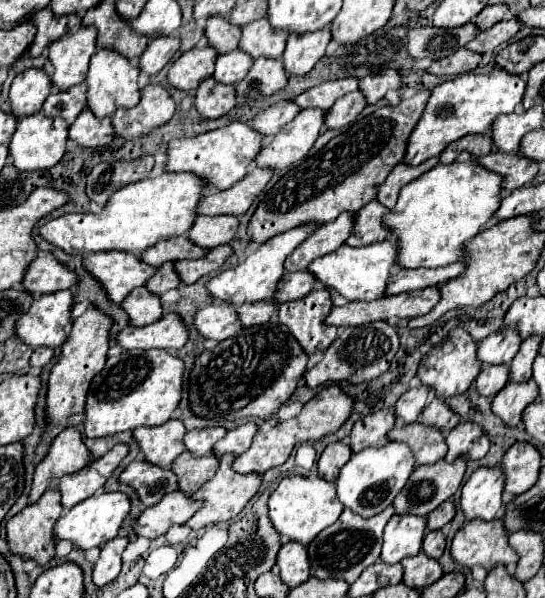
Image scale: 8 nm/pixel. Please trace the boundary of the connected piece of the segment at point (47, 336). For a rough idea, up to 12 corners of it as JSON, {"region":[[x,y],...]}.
{"region":[[70,290],[40,296],[16,322],[34,348],[62,346]]}

